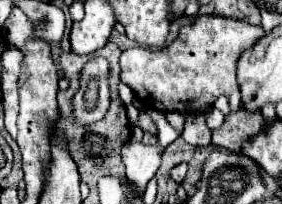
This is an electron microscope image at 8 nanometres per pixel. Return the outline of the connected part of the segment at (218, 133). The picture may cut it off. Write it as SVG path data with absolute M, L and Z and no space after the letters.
M237 110L231 112L225 118L225 124L217 130L213 130L213 146L215 148L225 148L229 152L239 152L241 150L241 140L245 136L257 134L257 130L265 126L265 118L261 112L247 112L247 110Z

